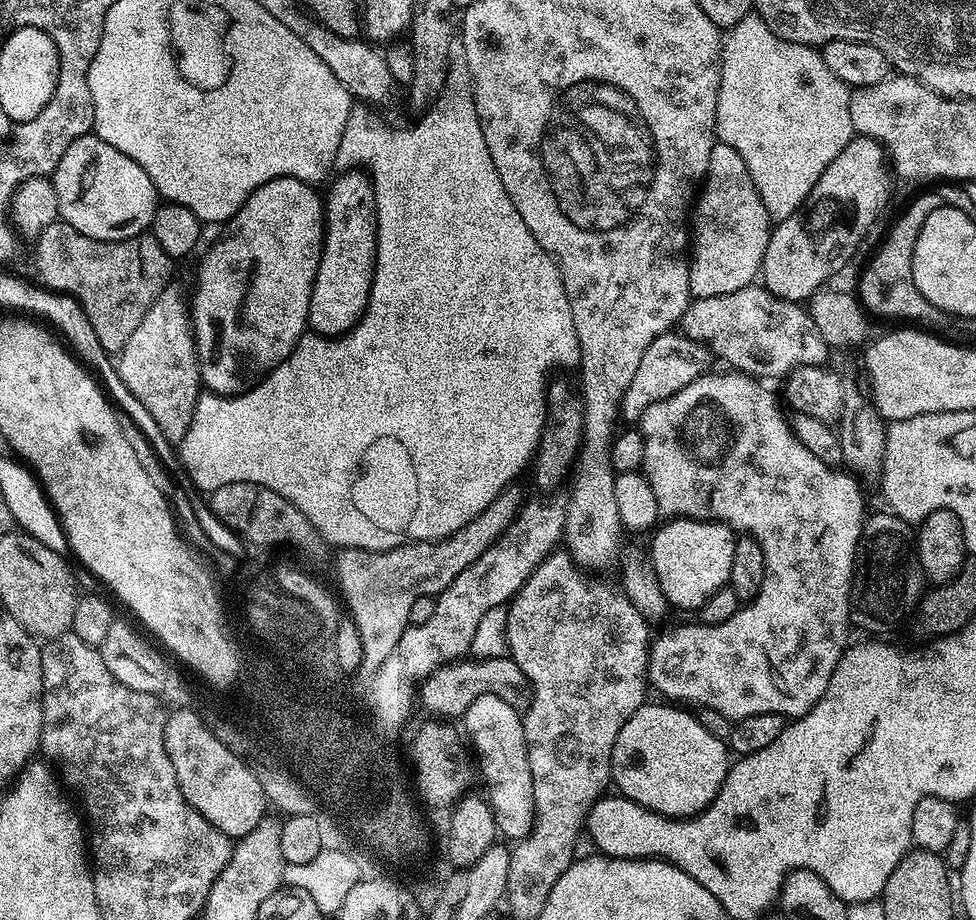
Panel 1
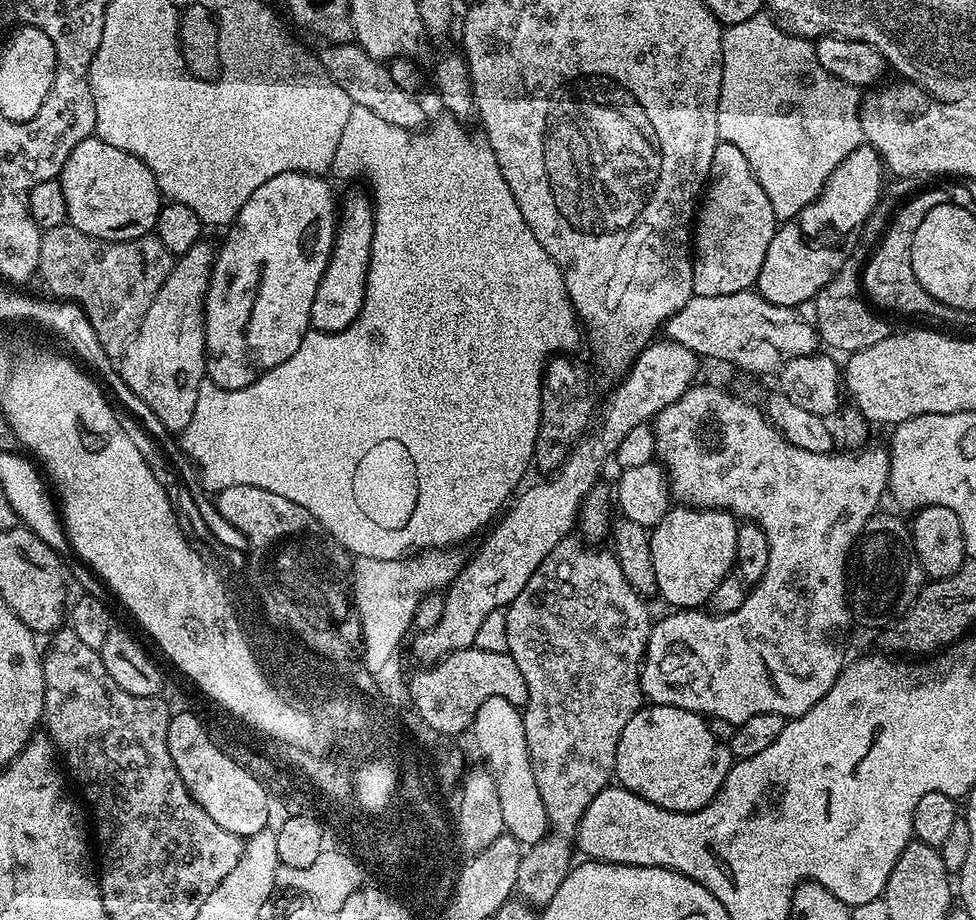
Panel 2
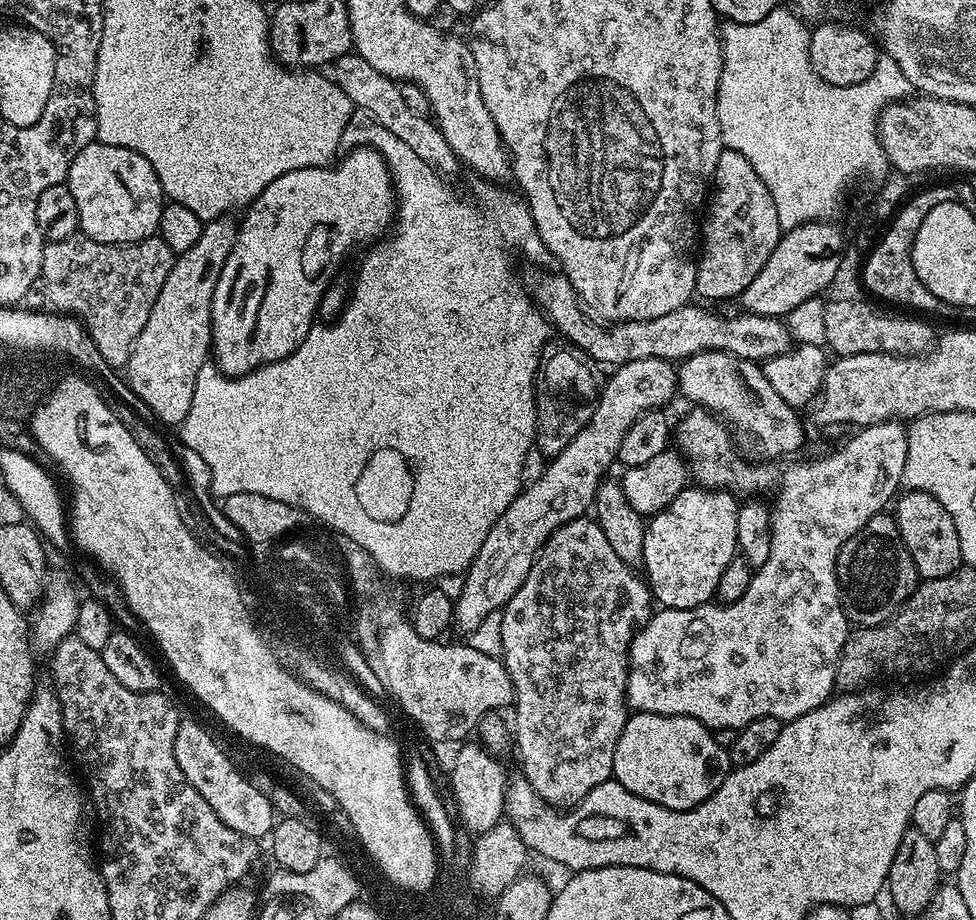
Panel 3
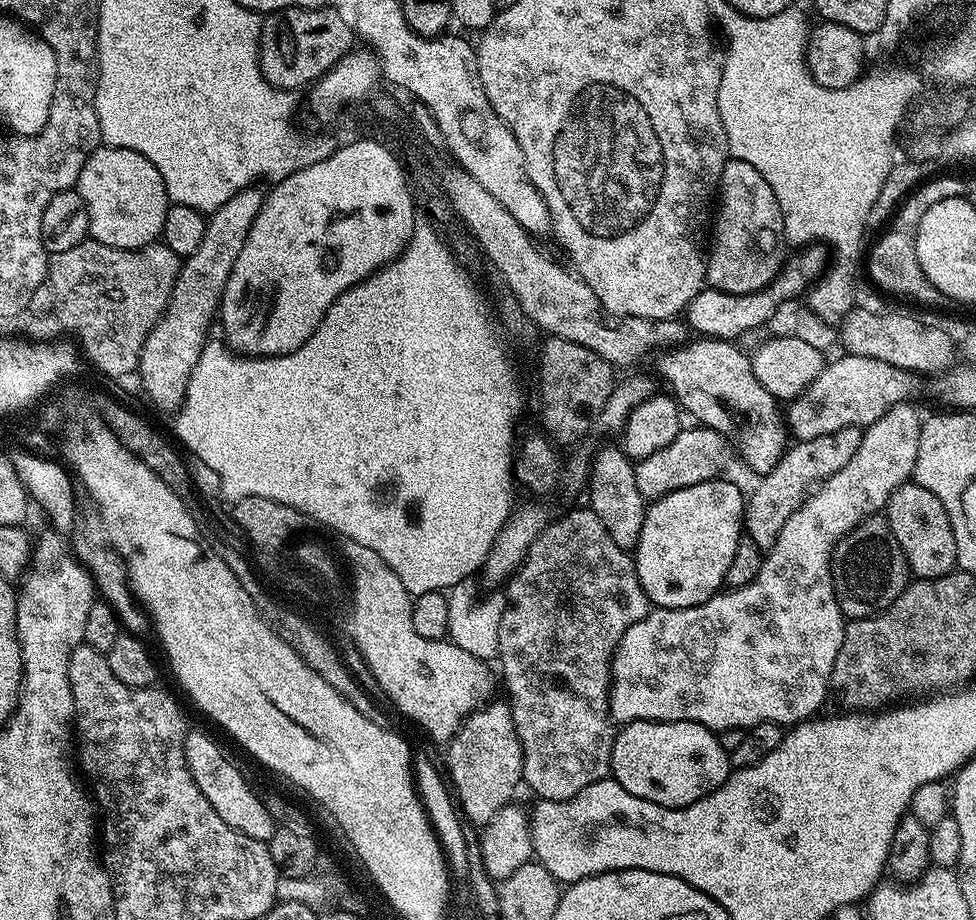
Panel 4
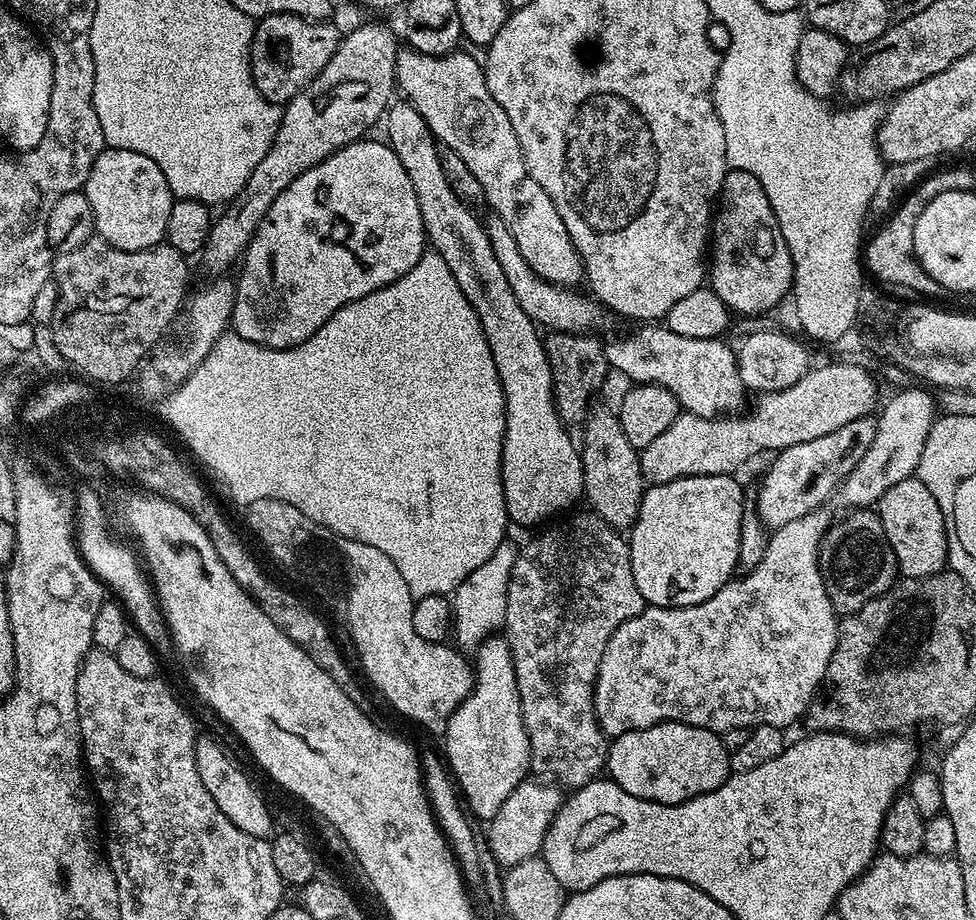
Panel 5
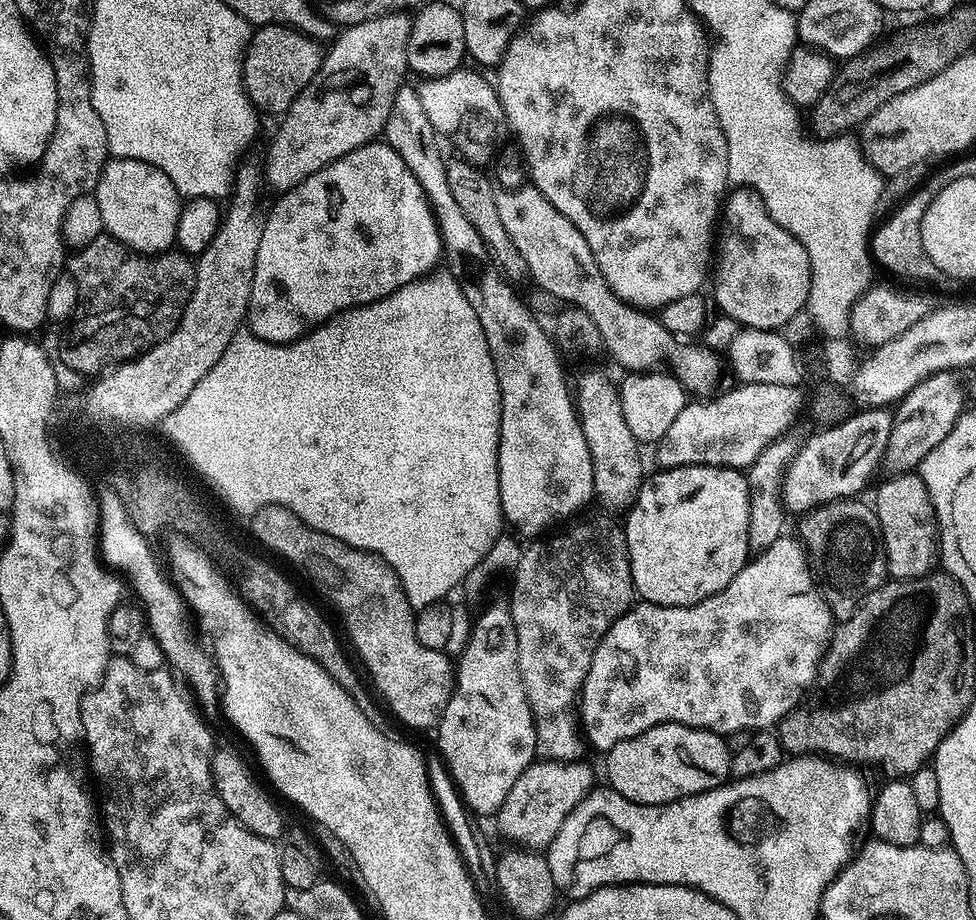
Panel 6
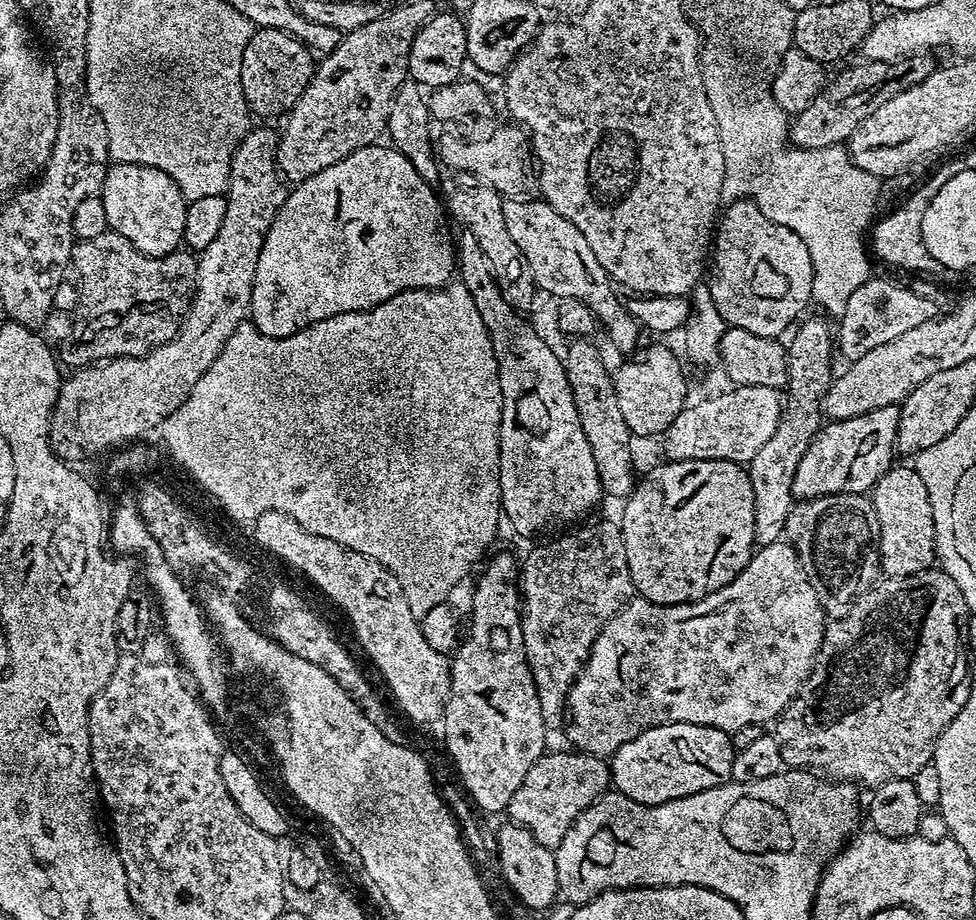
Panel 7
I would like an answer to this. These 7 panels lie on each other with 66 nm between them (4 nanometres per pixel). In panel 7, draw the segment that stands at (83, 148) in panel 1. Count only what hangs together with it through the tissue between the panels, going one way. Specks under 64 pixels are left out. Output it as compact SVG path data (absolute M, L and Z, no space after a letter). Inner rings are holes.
M113 163L104 176L99 198L105 206L108 227L122 234L139 252L147 256L169 256L181 247L184 239L188 201L182 190L166 174L145 164Z

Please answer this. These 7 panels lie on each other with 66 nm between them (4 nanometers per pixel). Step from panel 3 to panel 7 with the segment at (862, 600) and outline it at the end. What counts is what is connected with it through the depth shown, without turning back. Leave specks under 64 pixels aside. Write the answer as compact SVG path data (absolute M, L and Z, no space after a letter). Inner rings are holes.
M839 492L833 496L819 496L817 500L805 500L793 507L783 535L793 546L800 546L803 540L812 544L816 593L825 617L845 616L855 600L881 579L878 518L867 495Z

